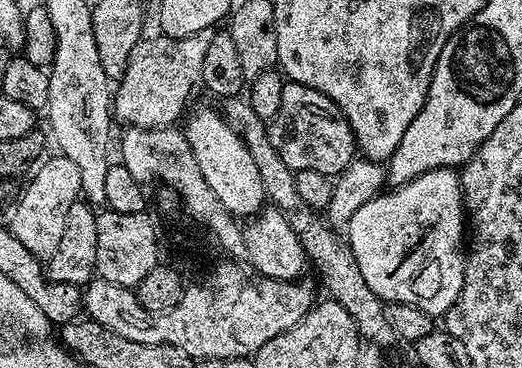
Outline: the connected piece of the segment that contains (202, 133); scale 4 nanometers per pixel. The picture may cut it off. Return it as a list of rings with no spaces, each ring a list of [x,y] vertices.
[[[218,108],[190,113],[185,117],[187,142],[193,151],[193,159],[197,159],[197,167],[201,167],[201,175],[205,175],[205,183],[209,183],[213,195],[221,199],[221,207],[225,207],[232,217],[254,217],[264,208],[267,192],[261,183],[261,171],[257,171],[257,163],[253,163],[253,155],[249,155],[249,147],[245,147],[243,137],[223,118]]]

